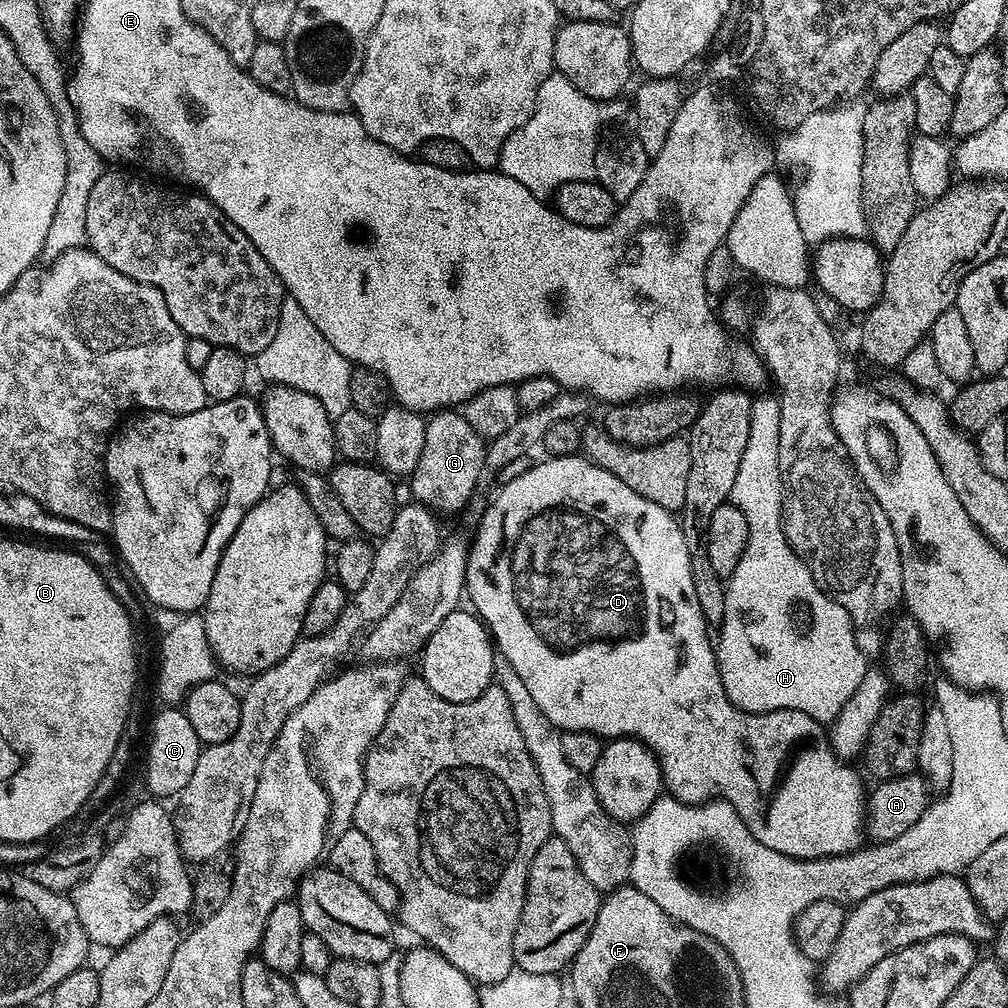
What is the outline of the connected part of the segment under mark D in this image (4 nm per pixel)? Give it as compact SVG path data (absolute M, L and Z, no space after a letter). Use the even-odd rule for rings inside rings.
M580 454L574 456L553 456L551 458L544 458L541 464L533 463L526 470L526 474L518 474L518 478L514 478L514 482L503 485L492 498L492 504L490 500L490 503L484 509L483 516L479 517L477 524L480 525L476 528L476 537L471 537L470 540L468 561L466 562L466 578L464 579L466 596L467 599L472 599L473 605L471 604L471 607L476 615L484 621L498 652L504 655L506 661L510 662L514 670L518 672L518 677L522 678L523 685L530 690L530 695L537 702L539 709L546 714L547 718L550 718L550 722L556 728L565 732L589 732L601 738L635 738L641 740L655 754L656 761L660 763L660 775L667 795L673 796L676 800L681 800L683 804L704 804L707 800L717 798L730 802L730 806L734 806L734 810L738 810L742 822L746 822L750 834L754 834L754 838L758 838L758 842L762 842L762 846L770 846L770 850L787 852L795 860L821 860L824 856L847 856L849 852L855 852L857 848L861 847L862 841L866 836L865 829L862 827L862 821L866 816L866 788L864 792L864 784L860 781L859 774L851 768L852 764L847 759L840 759L837 756L829 743L829 733L826 731L825 725L821 721L810 718L810 714L806 714L802 710L786 710L783 708L773 712L747 712L730 702L730 698L722 686L722 678L716 665L716 650L713 637L708 637L710 625L705 620L702 614L702 606L698 606L698 598L694 594L694 578L690 578L690 554L686 554L686 538L682 538L680 521L673 513L662 510L662 506L654 506L654 502L650 502L650 498L642 498L642 494L634 494L634 490L630 490L630 486L624 485L617 476L610 474L610 470L602 470L599 466L592 463L591 460ZM791 756L792 776L788 776L783 780L780 775L787 770L788 759Z

